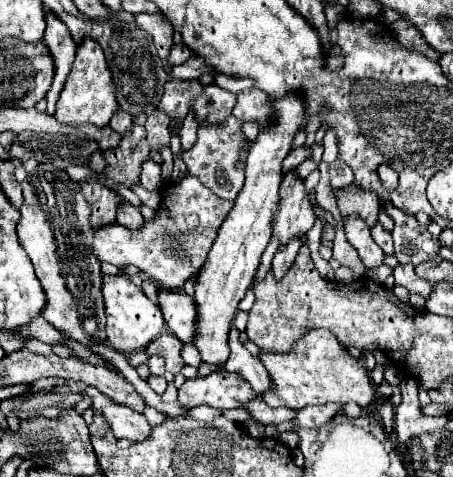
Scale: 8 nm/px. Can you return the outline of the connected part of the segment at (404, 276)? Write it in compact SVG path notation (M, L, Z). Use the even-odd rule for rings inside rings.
M398 264L394 268L394 278L396 278L396 284L408 288L410 292L418 292L422 296L430 294L432 284L428 280L424 280L424 278L418 278L412 264Z

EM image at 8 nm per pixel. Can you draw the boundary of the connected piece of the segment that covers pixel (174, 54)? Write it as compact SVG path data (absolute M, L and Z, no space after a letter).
M174 44L172 50L170 50L168 60L170 60L170 64L176 66L176 64L182 64L184 60L188 60L192 54L194 54L194 50L190 50L186 44Z

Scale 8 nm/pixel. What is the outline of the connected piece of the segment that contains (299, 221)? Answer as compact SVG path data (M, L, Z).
M294 170L286 172L280 188L280 210L274 218L274 236L286 244L290 238L306 234L314 222L316 214L304 188L304 180L300 180Z

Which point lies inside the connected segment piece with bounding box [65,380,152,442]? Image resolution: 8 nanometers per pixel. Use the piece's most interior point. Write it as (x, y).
(128, 424)

